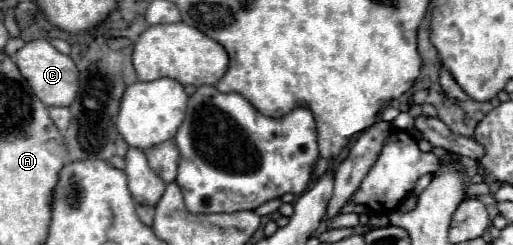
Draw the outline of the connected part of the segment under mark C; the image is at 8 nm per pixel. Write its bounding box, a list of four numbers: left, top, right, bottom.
[16,39,78,107]

